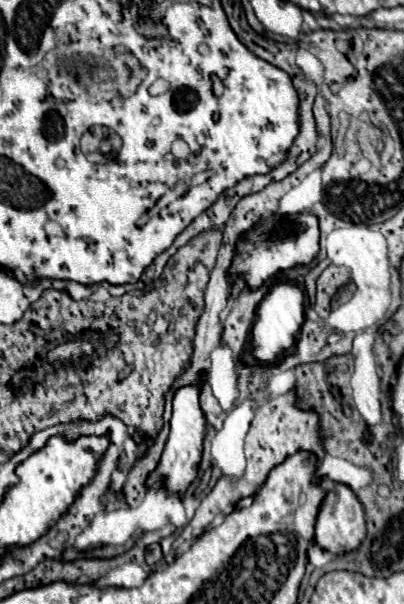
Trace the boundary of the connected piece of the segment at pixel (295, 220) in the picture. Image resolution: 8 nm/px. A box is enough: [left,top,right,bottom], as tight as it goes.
[228,213,320,291]

